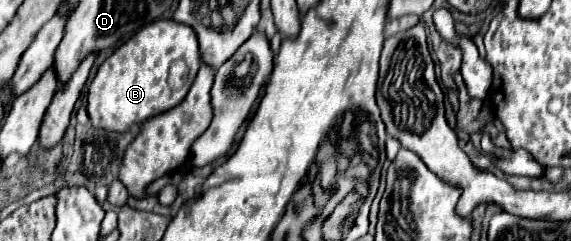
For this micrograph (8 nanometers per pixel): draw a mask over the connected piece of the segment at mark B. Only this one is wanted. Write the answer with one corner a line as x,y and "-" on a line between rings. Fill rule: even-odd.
160,19
154,23
148,23
140,33
130,37
126,43
122,43
98,69
94,81
88,89
88,115
96,129
108,129
124,133
134,123
144,123
150,117
156,117
160,113
166,113
174,109
184,97
186,97
197,73
200,69
200,53
198,53
198,39
192,27
172,21
172,19
-
177,60
186,61
189,75
187,83
181,88
168,85
168,69

